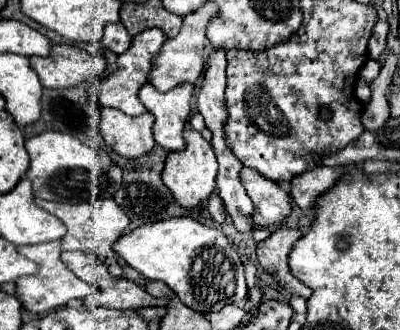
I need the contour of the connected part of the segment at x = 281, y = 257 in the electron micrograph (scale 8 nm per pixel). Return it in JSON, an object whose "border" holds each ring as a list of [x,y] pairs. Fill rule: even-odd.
{"border":[[[285,227],[277,229],[269,239],[257,243],[257,261],[269,273],[273,273],[275,277],[279,277],[291,293],[309,299],[313,291],[307,285],[303,285],[299,279],[291,277],[289,263],[287,263],[293,245],[301,237],[303,237],[303,233],[299,229],[285,229]]]}

